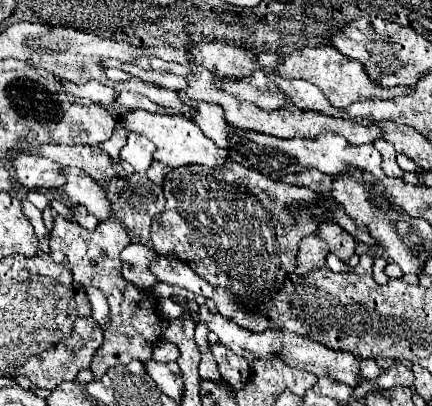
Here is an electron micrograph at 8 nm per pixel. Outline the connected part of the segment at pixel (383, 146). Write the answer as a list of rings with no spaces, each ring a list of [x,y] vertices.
[[[382,138],[376,140],[374,146],[382,154],[382,168],[384,168],[384,172],[390,178],[402,178],[404,171],[398,166],[398,162],[396,162],[396,150],[386,140],[382,140]]]

